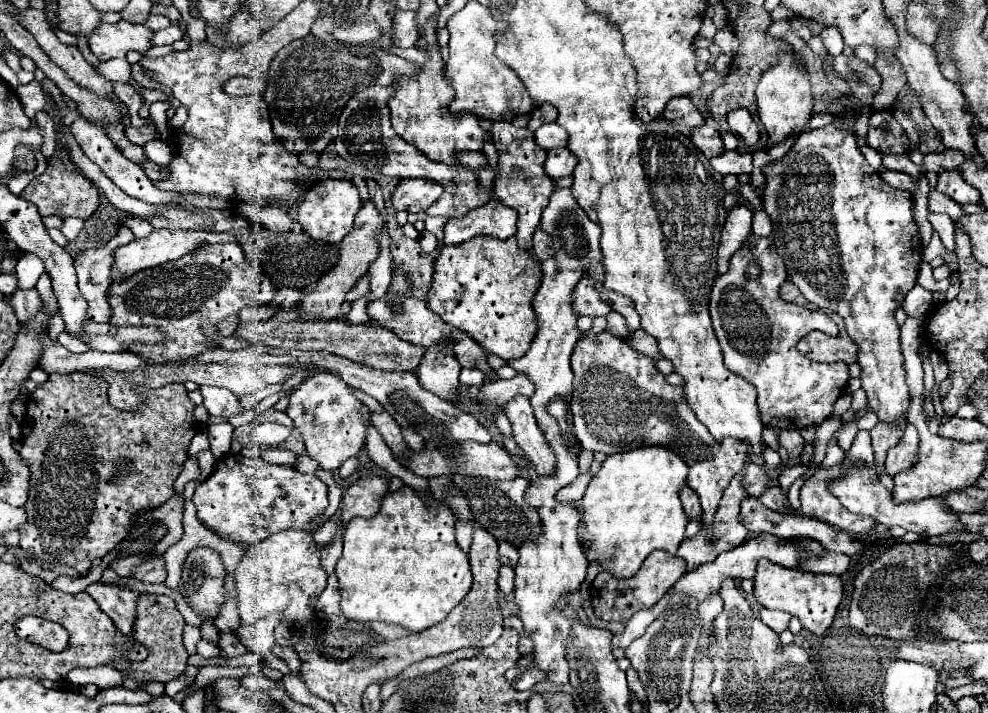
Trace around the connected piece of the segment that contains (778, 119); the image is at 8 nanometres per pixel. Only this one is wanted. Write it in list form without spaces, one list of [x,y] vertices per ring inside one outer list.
[[[780,54],[780,64],[766,70],[758,82],[756,98],[758,98],[758,116],[766,126],[770,142],[776,146],[784,142],[792,134],[800,134],[806,130],[812,118],[812,94],[810,80],[806,68],[798,62],[798,54]]]

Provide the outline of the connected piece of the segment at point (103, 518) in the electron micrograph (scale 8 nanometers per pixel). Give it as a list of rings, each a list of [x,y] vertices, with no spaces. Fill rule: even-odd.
[[[72,372],[72,374],[50,374],[50,378],[40,384],[30,396],[28,396],[28,402],[26,402],[26,416],[22,420],[22,450],[20,450],[20,456],[22,460],[26,462],[26,466],[30,468],[32,476],[30,476],[30,496],[28,496],[28,502],[26,502],[26,514],[28,514],[28,522],[22,526],[20,530],[20,548],[24,552],[30,552],[34,554],[38,560],[42,562],[52,562],[52,564],[64,564],[64,566],[72,566],[76,570],[78,576],[86,576],[92,562],[96,558],[104,558],[112,548],[116,548],[128,534],[130,534],[130,518],[142,510],[142,508],[156,508],[156,506],[162,506],[172,494],[174,494],[174,480],[178,478],[178,474],[182,472],[182,464],[184,460],[188,458],[188,446],[190,446],[190,440],[192,436],[196,434],[196,420],[194,420],[194,404],[192,400],[188,398],[188,390],[184,384],[166,384],[164,388],[158,388],[158,390],[152,390],[152,388],[142,388],[142,392],[136,388],[136,392],[142,396],[144,394],[144,406],[138,406],[136,412],[126,412],[126,410],[118,410],[118,408],[112,408],[110,402],[108,402],[108,382],[104,382],[102,378],[98,376],[88,376],[84,372]],[[128,458],[132,464],[126,468],[126,474],[124,474],[124,468],[118,466],[122,462],[118,460],[124,460]],[[116,476],[118,480],[112,482],[110,478]]]

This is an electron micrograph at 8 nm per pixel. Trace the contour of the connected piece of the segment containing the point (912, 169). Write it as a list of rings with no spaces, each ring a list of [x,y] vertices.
[[[900,154],[900,156],[884,156],[884,166],[890,168],[890,170],[898,170],[898,172],[904,172],[908,176],[914,178],[914,182],[920,180],[920,168],[906,156],[906,154]]]

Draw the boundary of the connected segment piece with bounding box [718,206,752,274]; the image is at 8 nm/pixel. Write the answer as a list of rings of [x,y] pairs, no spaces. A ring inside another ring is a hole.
[[[734,206],[730,210],[718,246],[718,274],[724,274],[728,270],[732,254],[742,246],[742,240],[752,230],[750,222],[752,222],[752,212],[746,206]]]

